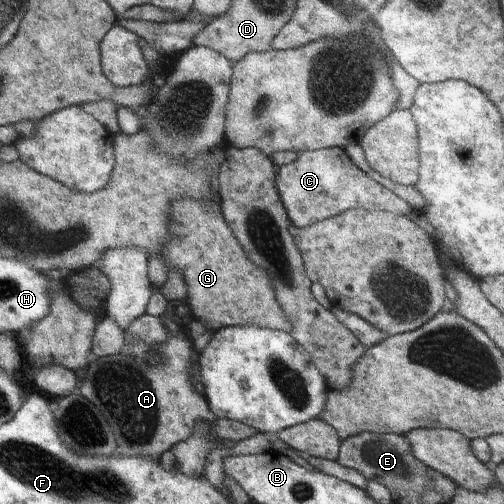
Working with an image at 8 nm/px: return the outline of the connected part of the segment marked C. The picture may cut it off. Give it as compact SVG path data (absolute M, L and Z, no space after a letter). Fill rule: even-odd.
M344 149L296 151L296 160L276 168L276 192L288 219L297 228L339 216L351 209L380 210L409 217L413 208L400 196L369 178L352 163Z

